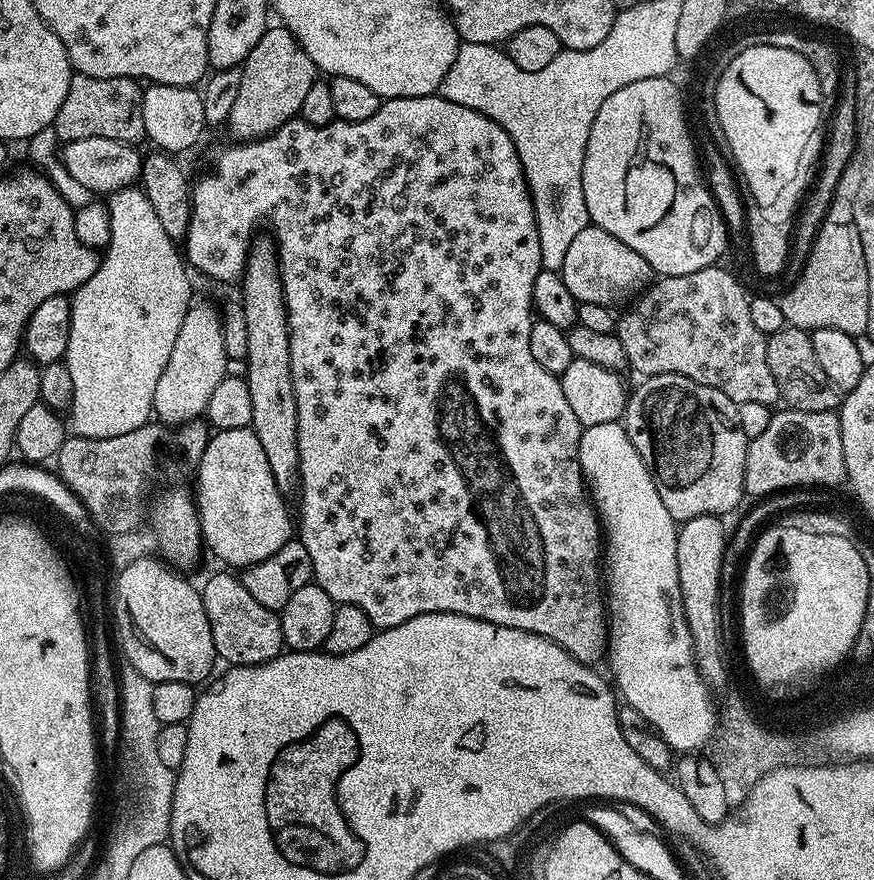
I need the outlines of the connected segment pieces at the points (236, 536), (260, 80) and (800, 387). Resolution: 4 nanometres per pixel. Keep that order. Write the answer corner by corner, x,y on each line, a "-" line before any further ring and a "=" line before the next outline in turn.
251,427
213,431
194,472
194,499
200,514
200,534
207,551
209,548
224,563
221,565
236,570
249,568
251,564
270,558
274,550
282,550
287,540
293,539
285,497
276,491
270,462
266,462
262,442
258,442
=
270,26
258,38
258,46
250,50
240,68
242,83
238,99
234,102
226,121
226,128
232,131
231,139
236,142
260,140
278,130
287,120
299,117
302,101
310,86
318,79
318,69
310,54
283,26
=
779,328
767,337
766,362
770,362
770,371
774,382
778,382
780,399
789,409
798,412
831,412
839,409
842,393
826,378
822,366
818,366
818,354
814,354
814,342
811,335
802,328

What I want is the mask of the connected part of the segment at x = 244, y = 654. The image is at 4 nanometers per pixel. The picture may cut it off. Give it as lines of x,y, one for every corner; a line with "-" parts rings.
220,570
202,584
206,618
210,618
210,634
214,634
214,650
225,665
261,664
281,655
285,647
282,626
277,613
261,606
242,586
239,575

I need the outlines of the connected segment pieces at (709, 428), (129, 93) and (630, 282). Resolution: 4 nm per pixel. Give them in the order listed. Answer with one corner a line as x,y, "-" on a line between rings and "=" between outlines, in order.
658,374
639,382
636,389
631,389
622,426
628,431
630,442
634,442
634,450
638,450
642,462
650,470
654,486
672,519
683,522
699,516
723,517
724,512
734,511
740,499
746,496
744,471
750,439
738,422
738,405
726,398
722,390
702,386
702,382
694,382
682,374
=
73,75
70,90
56,115
54,133
60,142
78,138
114,138
123,144
135,145
143,141
141,85
133,77
94,78
93,76
=
595,226
584,228
582,234
577,234
574,242
570,242
566,262
562,262
559,273
577,302
598,302
609,306
639,297
654,280
650,262
646,262
642,254
630,250
626,242
618,242
614,234
606,234
606,230

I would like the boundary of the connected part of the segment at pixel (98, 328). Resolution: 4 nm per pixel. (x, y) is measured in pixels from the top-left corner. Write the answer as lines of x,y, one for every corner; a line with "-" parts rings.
143,187
120,188
107,197
106,207
110,214
110,242
96,273
71,297
72,321
66,357
70,379
74,382
70,428
75,435
91,440
130,434
149,423
153,415
154,386
158,386
158,378
162,378
162,370
170,362
174,338
178,338
182,318
193,299
189,269
177,245
162,230

